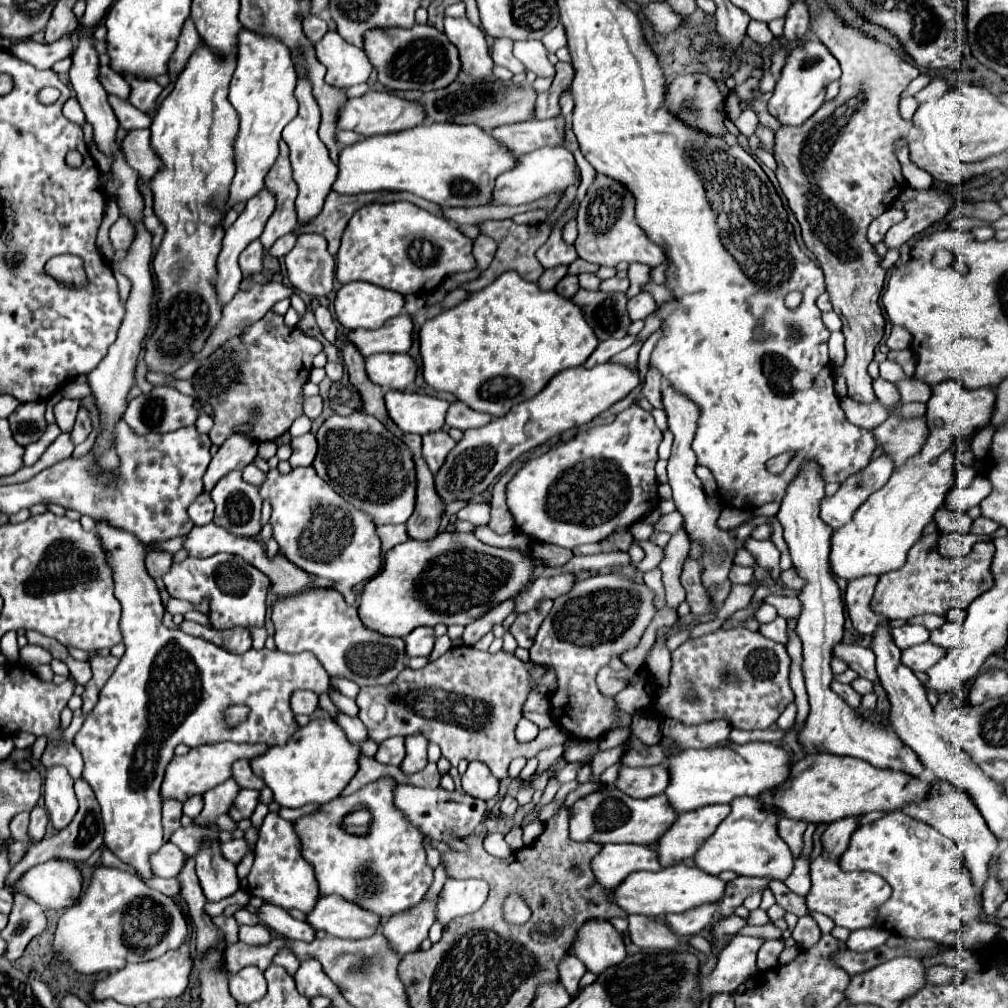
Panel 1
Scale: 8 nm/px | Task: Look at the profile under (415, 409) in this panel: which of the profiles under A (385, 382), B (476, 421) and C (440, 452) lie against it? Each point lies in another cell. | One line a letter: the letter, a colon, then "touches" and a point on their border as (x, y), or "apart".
A: touches (397, 390)
B: touches (446, 413)
C: touches (430, 432)

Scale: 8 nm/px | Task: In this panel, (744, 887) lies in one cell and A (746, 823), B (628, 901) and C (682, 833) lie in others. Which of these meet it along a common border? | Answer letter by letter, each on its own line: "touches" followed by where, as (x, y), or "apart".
A: touches (754, 876)
B: touches (723, 894)
C: apart

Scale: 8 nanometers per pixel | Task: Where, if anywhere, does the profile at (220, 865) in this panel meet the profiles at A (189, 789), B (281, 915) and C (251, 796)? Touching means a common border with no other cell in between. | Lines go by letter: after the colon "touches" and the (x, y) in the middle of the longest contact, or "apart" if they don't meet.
A: apart
B: apart
C: apart

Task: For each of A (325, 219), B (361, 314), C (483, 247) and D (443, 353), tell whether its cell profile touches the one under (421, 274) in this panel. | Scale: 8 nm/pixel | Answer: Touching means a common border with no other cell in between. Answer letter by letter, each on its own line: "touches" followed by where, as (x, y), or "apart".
A: touches (384, 202)
B: touches (375, 285)
C: touches (473, 254)
D: apart

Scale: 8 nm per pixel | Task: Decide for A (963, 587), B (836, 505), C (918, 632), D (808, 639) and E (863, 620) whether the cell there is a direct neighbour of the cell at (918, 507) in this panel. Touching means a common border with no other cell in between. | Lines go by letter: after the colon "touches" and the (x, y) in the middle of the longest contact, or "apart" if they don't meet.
A: touches (906, 557)
B: touches (865, 501)
C: apart
D: touches (829, 550)
E: touches (864, 576)

